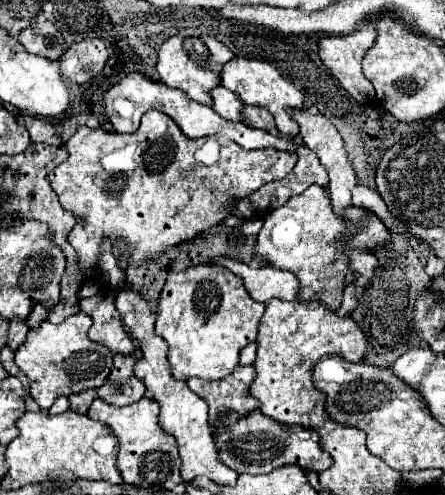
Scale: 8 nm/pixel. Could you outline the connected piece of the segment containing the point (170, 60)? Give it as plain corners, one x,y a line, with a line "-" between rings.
183,28
181,32
163,42
163,46
159,48
159,60
155,68
163,84
167,84
169,88
183,90
189,98
193,98
199,104
211,106
213,100
209,92
221,86
221,70
231,58
235,58
235,54
213,36
201,32
199,28

